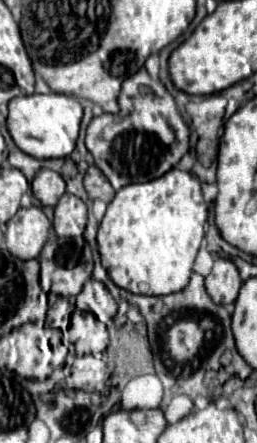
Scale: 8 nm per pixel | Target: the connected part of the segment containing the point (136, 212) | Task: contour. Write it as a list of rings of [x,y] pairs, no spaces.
[[[173,168],[151,182],[123,186],[99,224],[101,264],[119,288],[133,294],[167,296],[181,292],[193,274],[205,222],[207,202],[203,200],[199,178],[191,172]]]

